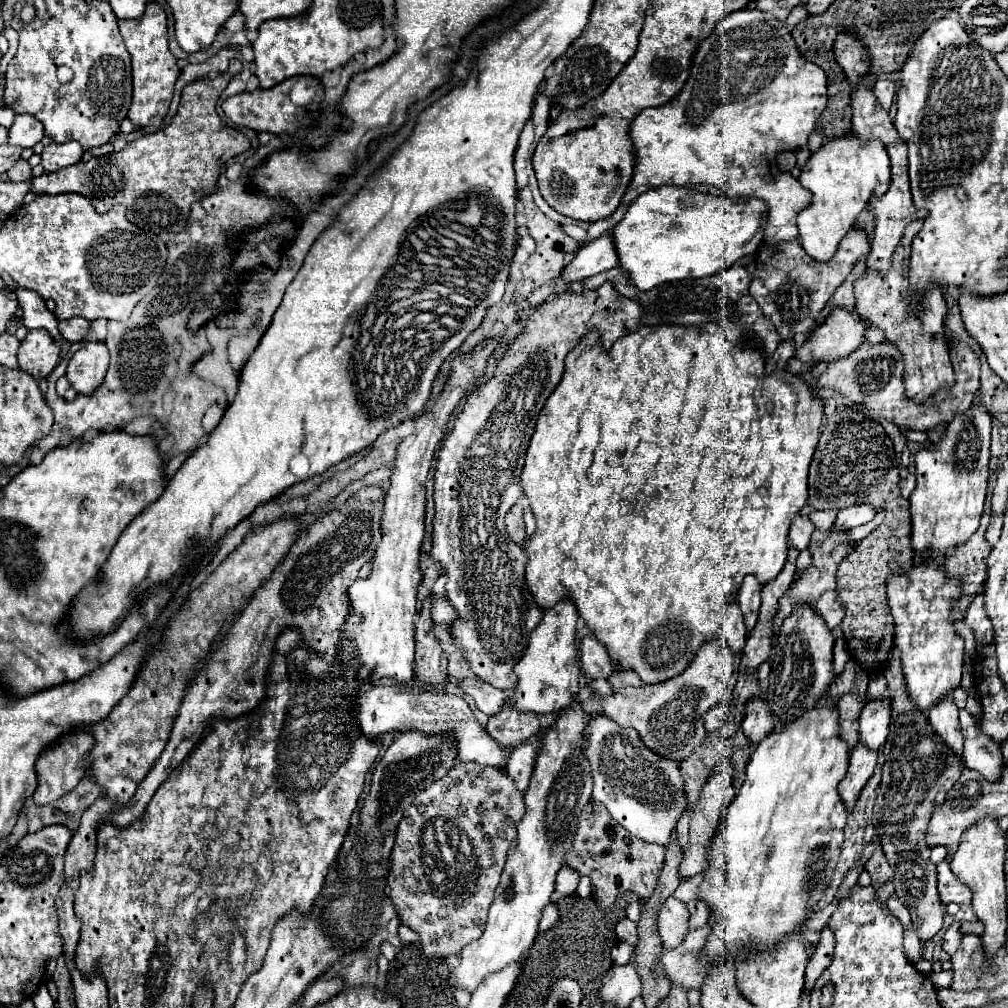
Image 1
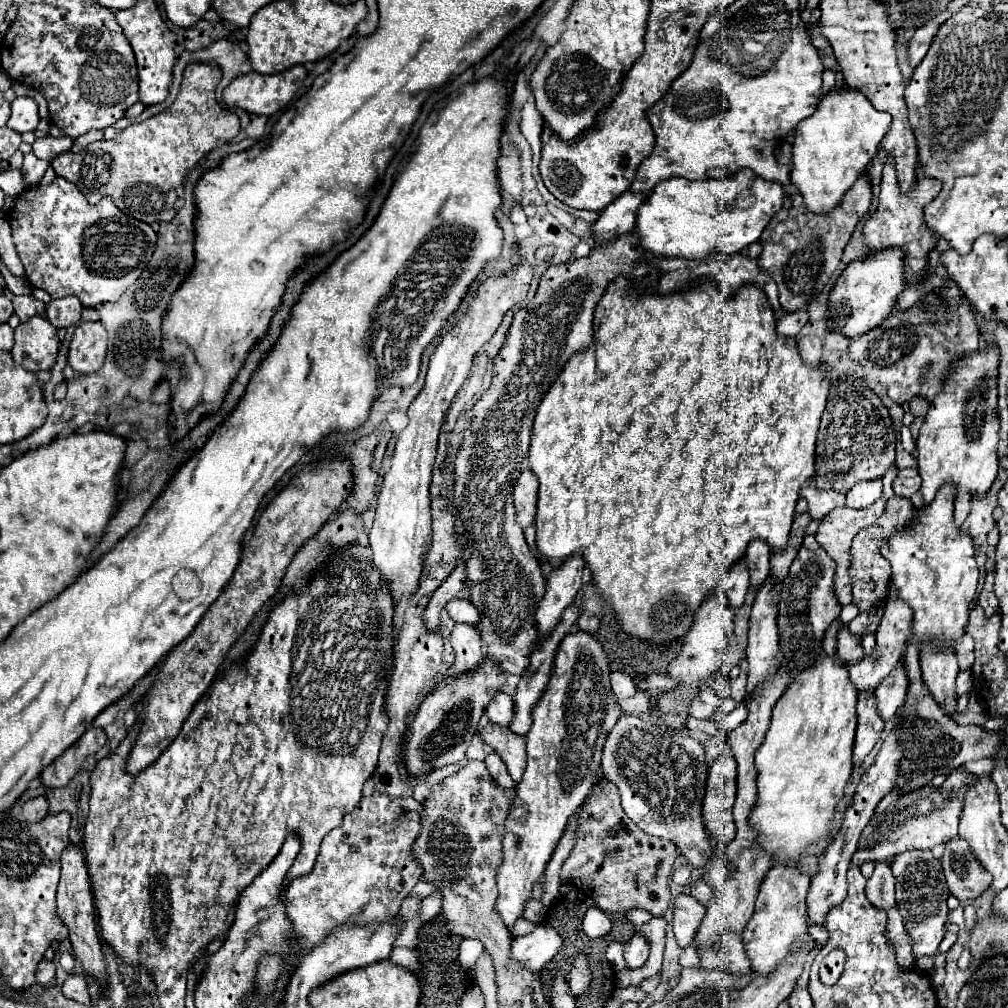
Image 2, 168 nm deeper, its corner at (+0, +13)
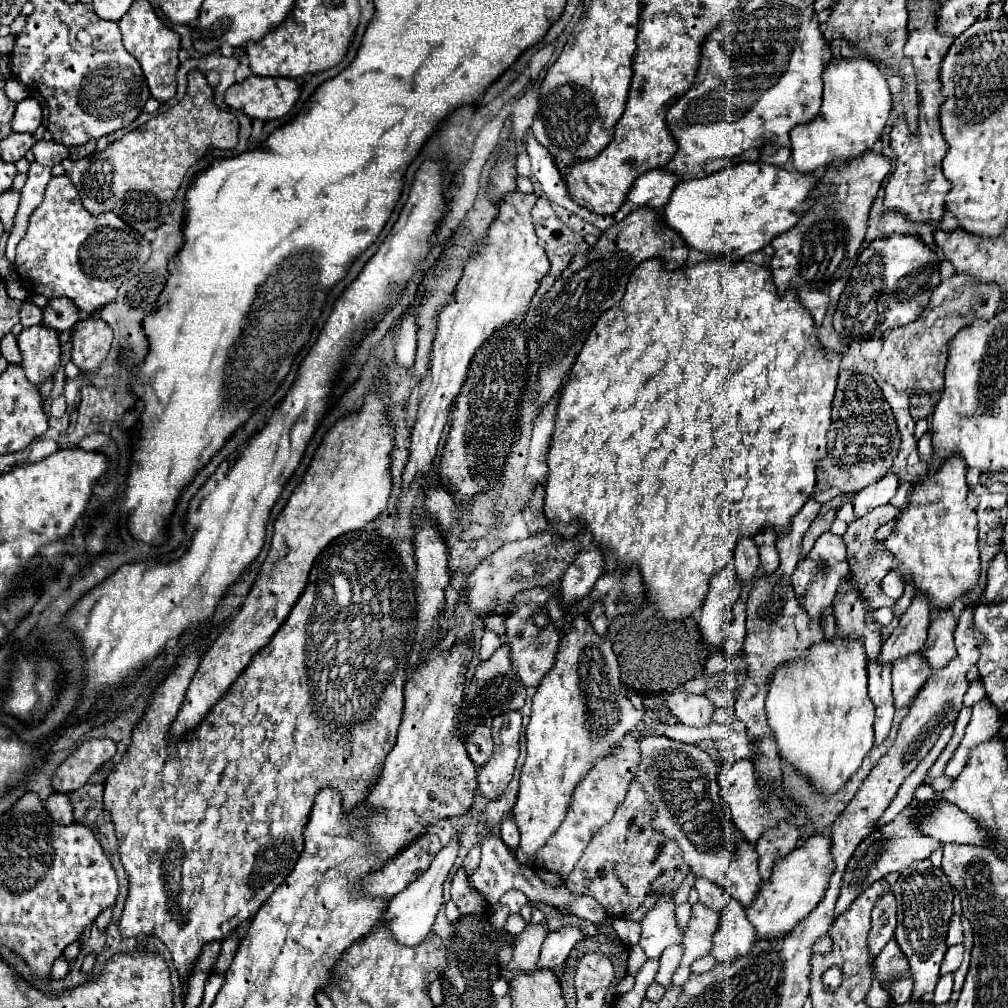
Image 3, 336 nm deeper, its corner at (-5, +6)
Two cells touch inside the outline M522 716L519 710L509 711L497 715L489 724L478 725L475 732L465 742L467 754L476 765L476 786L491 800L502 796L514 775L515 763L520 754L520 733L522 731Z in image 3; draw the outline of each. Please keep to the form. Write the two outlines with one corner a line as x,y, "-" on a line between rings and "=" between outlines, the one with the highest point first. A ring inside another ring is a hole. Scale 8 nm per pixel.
519,710
497,715
491,720
495,750
491,759
477,770
476,786
491,800
502,796
514,775
515,763
520,754
522,716
=
478,725
475,732
465,742
465,746
467,754
469,754
469,758
476,765
476,768
485,765
491,759
496,746
492,737
491,725

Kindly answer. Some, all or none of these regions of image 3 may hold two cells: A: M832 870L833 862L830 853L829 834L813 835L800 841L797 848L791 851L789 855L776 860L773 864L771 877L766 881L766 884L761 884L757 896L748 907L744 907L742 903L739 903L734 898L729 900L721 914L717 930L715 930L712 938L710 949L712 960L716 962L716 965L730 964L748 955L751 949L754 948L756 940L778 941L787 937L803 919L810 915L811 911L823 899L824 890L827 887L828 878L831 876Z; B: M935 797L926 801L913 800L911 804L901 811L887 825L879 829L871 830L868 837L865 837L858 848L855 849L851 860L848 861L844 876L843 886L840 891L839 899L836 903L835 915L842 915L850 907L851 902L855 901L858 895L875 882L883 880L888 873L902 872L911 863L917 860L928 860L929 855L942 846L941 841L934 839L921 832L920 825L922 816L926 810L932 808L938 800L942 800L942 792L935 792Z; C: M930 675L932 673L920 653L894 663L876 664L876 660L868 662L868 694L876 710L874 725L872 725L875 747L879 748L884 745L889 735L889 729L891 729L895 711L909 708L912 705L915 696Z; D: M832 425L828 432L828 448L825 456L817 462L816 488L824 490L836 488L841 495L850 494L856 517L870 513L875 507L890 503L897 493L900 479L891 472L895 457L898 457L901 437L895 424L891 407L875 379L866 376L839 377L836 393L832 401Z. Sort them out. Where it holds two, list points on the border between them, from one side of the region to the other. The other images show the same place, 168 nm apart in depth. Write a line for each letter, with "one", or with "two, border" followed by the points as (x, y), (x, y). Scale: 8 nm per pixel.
A: two, border (746, 907), (745, 915), (754, 930), (756, 939)
B: one
C: two, border (892, 663), (890, 669), (891, 696), (893, 698), (893, 706), (896, 709)
D: two, border (890, 472), (870, 484), (851, 495)

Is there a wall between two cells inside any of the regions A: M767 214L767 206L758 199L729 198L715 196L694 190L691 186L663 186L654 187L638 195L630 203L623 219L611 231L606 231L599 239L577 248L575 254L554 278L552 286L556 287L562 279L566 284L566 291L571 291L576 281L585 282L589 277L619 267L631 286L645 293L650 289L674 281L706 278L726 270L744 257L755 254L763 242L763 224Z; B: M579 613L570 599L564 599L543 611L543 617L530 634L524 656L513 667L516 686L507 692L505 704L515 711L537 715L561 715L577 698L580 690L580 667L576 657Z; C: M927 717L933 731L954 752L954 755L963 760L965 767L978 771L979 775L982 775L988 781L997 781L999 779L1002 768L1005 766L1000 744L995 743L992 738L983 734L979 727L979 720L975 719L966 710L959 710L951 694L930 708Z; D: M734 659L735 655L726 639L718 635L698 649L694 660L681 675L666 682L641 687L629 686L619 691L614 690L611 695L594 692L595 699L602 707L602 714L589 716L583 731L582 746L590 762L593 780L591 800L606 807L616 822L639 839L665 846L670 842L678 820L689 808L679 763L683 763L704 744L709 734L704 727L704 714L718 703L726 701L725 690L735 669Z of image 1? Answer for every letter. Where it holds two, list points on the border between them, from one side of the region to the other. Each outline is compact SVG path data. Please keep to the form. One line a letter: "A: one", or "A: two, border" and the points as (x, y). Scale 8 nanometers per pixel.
A: two, border (611, 231), (610, 238), (617, 257), (617, 266)
B: one
C: two, border (959, 710), (958, 721), (962, 734), (962, 758)
D: two, border (601, 715), (603, 714), (621, 725), (629, 725), (656, 754), (678, 764)

